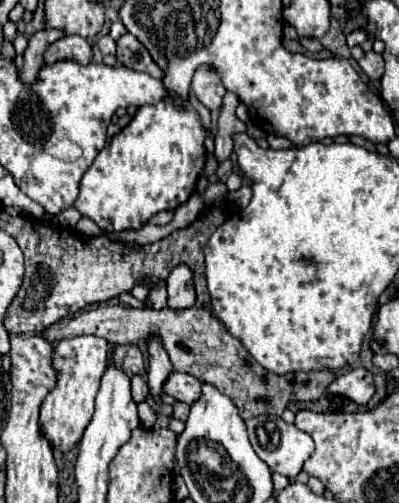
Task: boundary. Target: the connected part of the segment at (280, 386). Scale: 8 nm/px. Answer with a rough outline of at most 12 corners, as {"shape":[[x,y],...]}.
{"shape":[[202,306],[86,310],[42,336],[136,344],[214,384],[244,420],[318,400],[334,372],[264,370]]}

